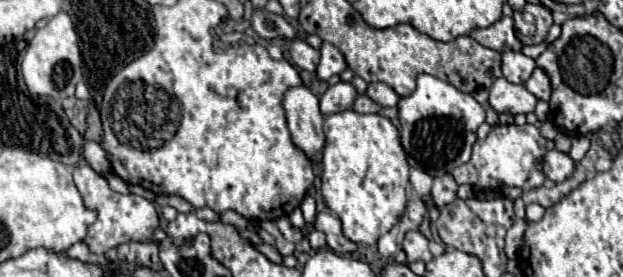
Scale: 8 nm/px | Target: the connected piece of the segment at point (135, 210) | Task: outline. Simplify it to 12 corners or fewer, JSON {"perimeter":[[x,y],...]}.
{"perimeter":[[91,166],[73,172],[85,206],[97,210],[91,252],[151,242],[153,202],[117,194]]}

